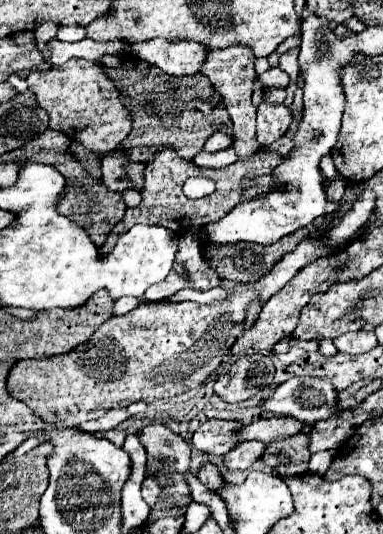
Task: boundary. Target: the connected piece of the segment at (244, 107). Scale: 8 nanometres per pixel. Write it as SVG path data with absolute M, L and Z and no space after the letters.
M229 46L223 50L211 48L207 52L207 60L201 66L201 72L211 80L215 90L223 96L223 104L227 106L227 112L233 122L233 150L239 160L245 160L253 156L259 148L259 142L255 138L255 106L251 102L253 94L253 82L255 82L255 70L253 70L255 56L247 46Z

